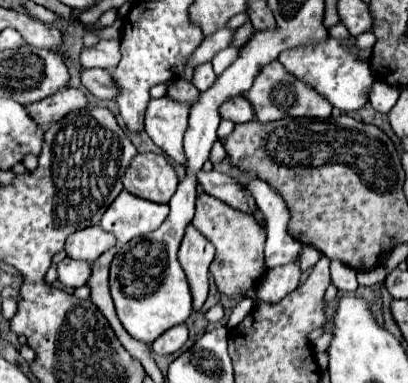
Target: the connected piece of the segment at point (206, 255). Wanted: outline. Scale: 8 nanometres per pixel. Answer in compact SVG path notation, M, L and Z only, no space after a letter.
M189 223L179 249L179 263L189 279L193 305L199 309L209 293L209 265L213 261L215 247Z

